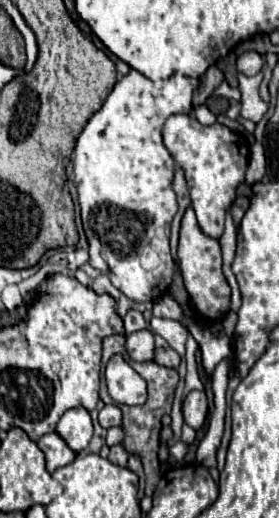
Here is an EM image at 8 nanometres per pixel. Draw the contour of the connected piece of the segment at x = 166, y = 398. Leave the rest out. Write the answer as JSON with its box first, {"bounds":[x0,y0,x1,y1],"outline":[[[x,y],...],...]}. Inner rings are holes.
{"bounds":[122,361,178,497],"outline":[[[130,361],[132,369],[136,369],[138,375],[142,375],[148,383],[148,401],[142,407],[128,407],[126,409],[126,421],[124,421],[124,429],[126,429],[126,437],[122,441],[122,445],[128,449],[128,453],[140,453],[142,455],[142,463],[144,463],[144,471],[146,471],[146,495],[152,497],[154,487],[160,479],[160,465],[158,465],[158,441],[160,441],[160,419],[162,415],[170,413],[172,409],[172,399],[174,399],[174,391],[178,385],[178,373],[176,369],[168,369],[162,367],[154,361],[148,363],[136,363]]]}

